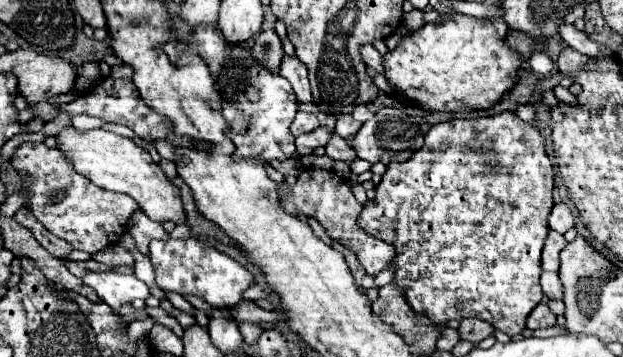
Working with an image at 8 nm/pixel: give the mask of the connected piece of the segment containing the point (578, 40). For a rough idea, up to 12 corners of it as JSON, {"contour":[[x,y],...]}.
{"contour":[[561,24],[559,36],[575,50],[597,56],[601,44],[593,42],[573,24]]}

